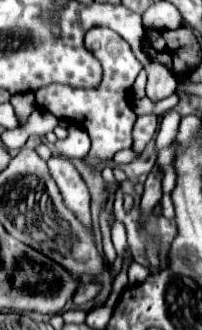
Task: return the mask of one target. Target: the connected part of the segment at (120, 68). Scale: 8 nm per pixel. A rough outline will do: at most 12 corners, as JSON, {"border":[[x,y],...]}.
{"border":[[95,26],[85,48],[101,84],[35,90],[39,108],[75,122],[97,170],[131,148],[131,88],[143,66],[117,32]]}

